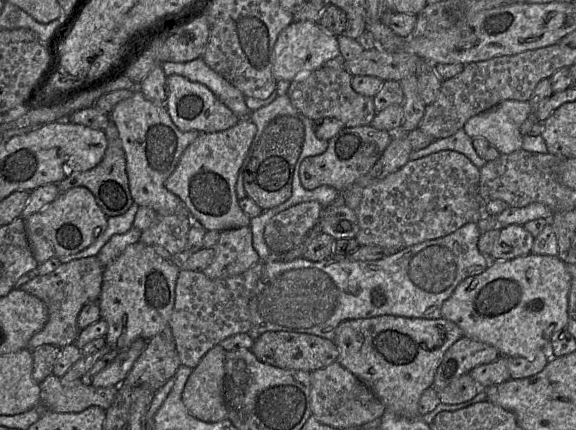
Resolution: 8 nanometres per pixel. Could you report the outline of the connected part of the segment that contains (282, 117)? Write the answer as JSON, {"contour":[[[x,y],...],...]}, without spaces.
{"contour":[[[287,94],[278,96],[272,103],[251,112],[249,119],[256,125],[257,131],[248,153],[251,149],[255,149],[262,136],[264,127],[270,126],[273,123],[291,121],[292,128],[298,129],[298,132],[302,132],[306,136],[301,154],[295,165],[290,198],[272,209],[263,211],[254,218],[250,218],[249,227],[252,231],[252,245],[261,261],[264,262],[261,276],[249,301],[251,328],[247,334],[253,340],[256,340],[265,332],[290,332],[316,335],[334,341],[335,330],[343,321],[371,318],[380,315],[439,319],[442,317],[441,307],[443,302],[452,295],[459,283],[468,277],[482,273],[489,266],[489,258],[478,249],[477,244],[481,232],[477,222],[473,221],[466,223],[449,235],[418,243],[376,261],[356,261],[348,257],[333,256],[322,261],[309,261],[304,258],[283,261],[281,256],[272,254],[266,245],[264,240],[265,226],[273,216],[296,204],[317,201],[322,207],[327,207],[337,198],[339,192],[333,187],[322,185],[313,190],[307,190],[303,187],[299,177],[301,162],[306,157],[324,153],[328,147],[328,141],[316,137],[314,132],[315,121],[302,115],[291,104]]]}

